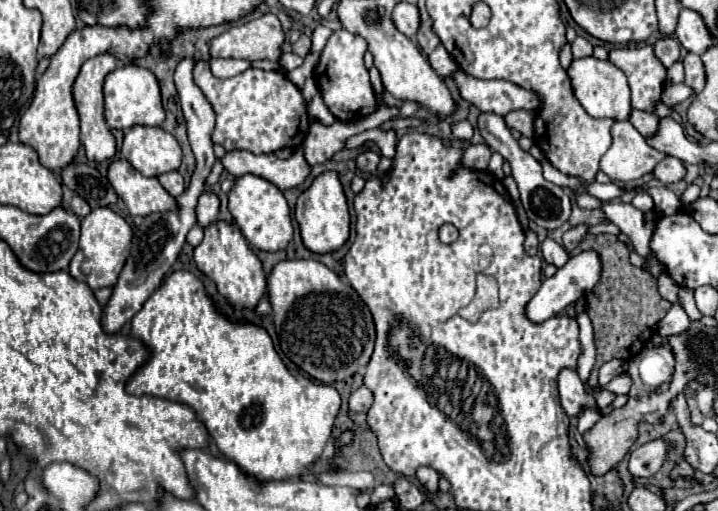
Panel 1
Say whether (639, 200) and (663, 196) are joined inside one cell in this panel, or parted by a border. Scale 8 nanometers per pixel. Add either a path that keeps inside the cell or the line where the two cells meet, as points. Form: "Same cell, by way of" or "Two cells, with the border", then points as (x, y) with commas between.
Two cells, with the border (643, 191), (649, 194), (654, 200), (654, 210)

